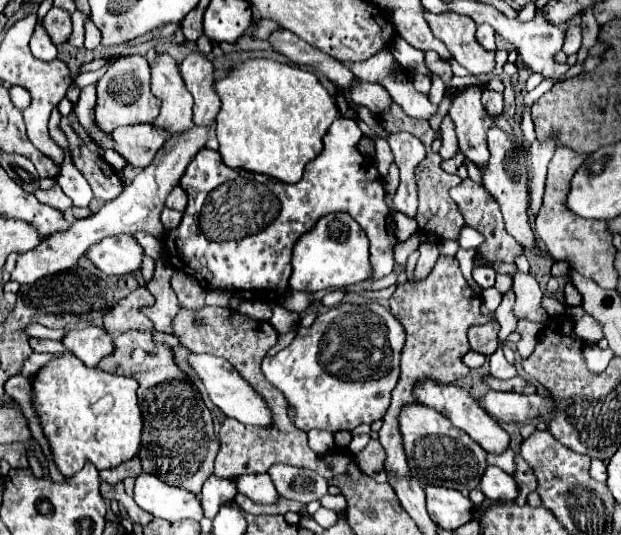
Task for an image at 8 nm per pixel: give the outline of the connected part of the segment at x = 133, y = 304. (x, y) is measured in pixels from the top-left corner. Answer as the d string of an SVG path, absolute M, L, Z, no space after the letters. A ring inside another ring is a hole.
M139 286L127 298L119 300L119 304L107 312L105 316L105 330L115 338L127 330L151 330L153 322L139 308L148 307L155 303L155 298L145 288ZM144 299L144 302L143 302Z

